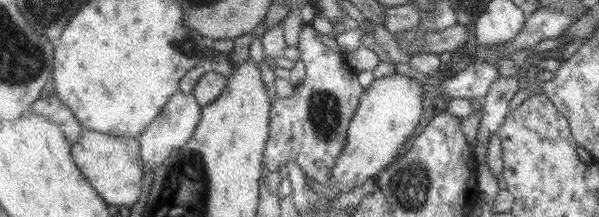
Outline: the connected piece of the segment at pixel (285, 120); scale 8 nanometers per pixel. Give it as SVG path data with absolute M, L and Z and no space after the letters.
M308 24L297 35L296 48L305 67L305 77L294 85L291 96L275 96L270 102L268 138L261 163L263 169L273 172L293 158L305 178L325 185L343 149L349 120L364 89L357 82L356 72L347 65L345 55L319 43L315 30Z

